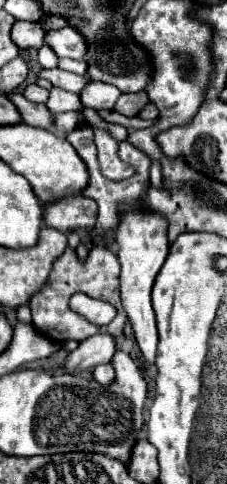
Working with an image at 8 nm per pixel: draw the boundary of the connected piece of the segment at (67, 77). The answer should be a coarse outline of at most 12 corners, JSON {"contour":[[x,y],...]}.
{"contour":[[42,68],[38,77],[52,81],[54,87],[80,93],[88,77]]}

